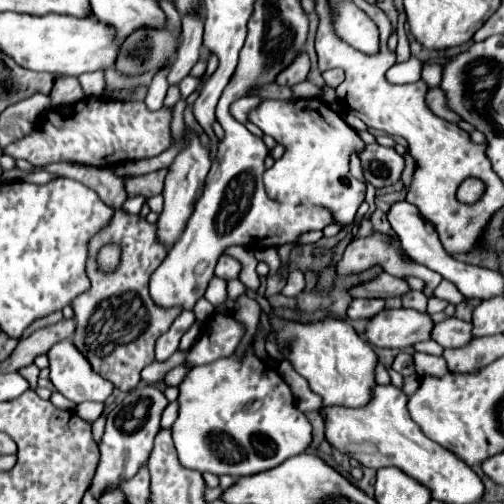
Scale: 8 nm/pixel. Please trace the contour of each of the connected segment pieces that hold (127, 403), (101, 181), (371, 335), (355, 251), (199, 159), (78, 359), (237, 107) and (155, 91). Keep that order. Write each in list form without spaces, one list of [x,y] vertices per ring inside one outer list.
[[[141,386],[129,392],[125,400],[109,412],[105,434],[99,444],[101,462],[89,488],[93,498],[101,498],[109,488],[119,486],[127,478],[133,478],[139,472],[139,468],[147,464],[147,458],[153,450],[155,434],[161,430],[161,414],[167,408],[167,404],[169,400],[155,386]]]
[[[57,162],[45,166],[47,172],[59,174],[63,178],[75,178],[81,184],[93,188],[107,206],[119,210],[127,200],[127,192],[123,188],[123,178],[113,168],[97,168],[97,166],[81,166],[71,162]]]
[[[397,308],[383,310],[371,318],[367,326],[367,340],[379,348],[409,348],[419,342],[431,340],[431,330],[435,322],[429,314]]]
[[[373,232],[365,238],[355,238],[347,250],[345,250],[345,256],[343,260],[337,264],[337,274],[339,278],[347,278],[347,276],[353,276],[353,274],[361,274],[361,272],[367,272],[371,270],[373,266],[381,266],[385,272],[389,272],[391,276],[397,276],[397,278],[405,278],[405,276],[415,276],[415,278],[421,278],[427,282],[427,288],[425,294],[431,298],[433,294],[433,288],[441,282],[441,274],[435,274],[433,270],[427,270],[425,266],[419,266],[419,262],[415,262],[413,258],[409,258],[409,254],[405,250],[401,250],[399,246],[399,240],[395,236],[389,236],[389,234],[383,234],[383,232]]]
[[[191,136],[191,144],[189,148],[185,148],[169,166],[169,174],[165,178],[165,208],[159,214],[157,220],[157,240],[165,246],[171,248],[177,240],[179,234],[183,234],[183,228],[187,226],[187,218],[191,216],[191,210],[195,208],[195,202],[199,200],[199,194],[203,194],[203,186],[205,186],[205,178],[209,174],[211,168],[211,160],[209,160],[209,150],[203,148],[199,144],[197,136]]]
[[[71,340],[57,342],[47,352],[49,368],[51,368],[51,382],[57,392],[61,392],[67,400],[81,404],[85,400],[105,402],[111,394],[113,386],[95,370]]]
[[[247,96],[247,98],[235,100],[235,102],[231,104],[231,114],[233,114],[233,118],[235,118],[237,122],[241,122],[241,124],[247,124],[247,122],[249,122],[249,120],[247,120],[247,112],[249,112],[251,108],[255,108],[259,102],[261,102],[261,98],[257,98],[257,96]]]
[[[171,64],[167,66],[161,66],[149,86],[149,94],[145,98],[145,104],[149,110],[159,110],[163,108],[163,102],[165,102],[165,94],[167,94],[167,88],[169,88],[169,82],[167,82],[167,74],[169,74],[169,68]]]

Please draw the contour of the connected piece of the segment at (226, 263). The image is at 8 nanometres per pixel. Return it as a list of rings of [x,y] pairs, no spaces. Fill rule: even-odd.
[[[223,254],[223,256],[219,258],[219,264],[217,264],[217,268],[215,268],[215,276],[225,278],[225,280],[231,280],[231,278],[237,278],[239,272],[241,272],[241,264],[239,264],[235,258],[231,258],[231,256],[227,256],[227,254]]]

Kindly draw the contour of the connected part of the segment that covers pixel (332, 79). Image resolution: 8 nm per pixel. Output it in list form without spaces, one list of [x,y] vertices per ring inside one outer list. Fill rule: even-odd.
[[[339,68],[327,70],[327,72],[323,72],[323,78],[325,78],[325,84],[327,84],[327,86],[337,88],[337,86],[343,82],[343,70],[339,70]]]

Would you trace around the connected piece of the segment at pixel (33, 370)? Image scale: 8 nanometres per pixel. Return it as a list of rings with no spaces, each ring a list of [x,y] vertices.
[[[33,363],[29,366],[20,368],[18,372],[29,382],[30,389],[35,390],[37,387],[40,369]]]

